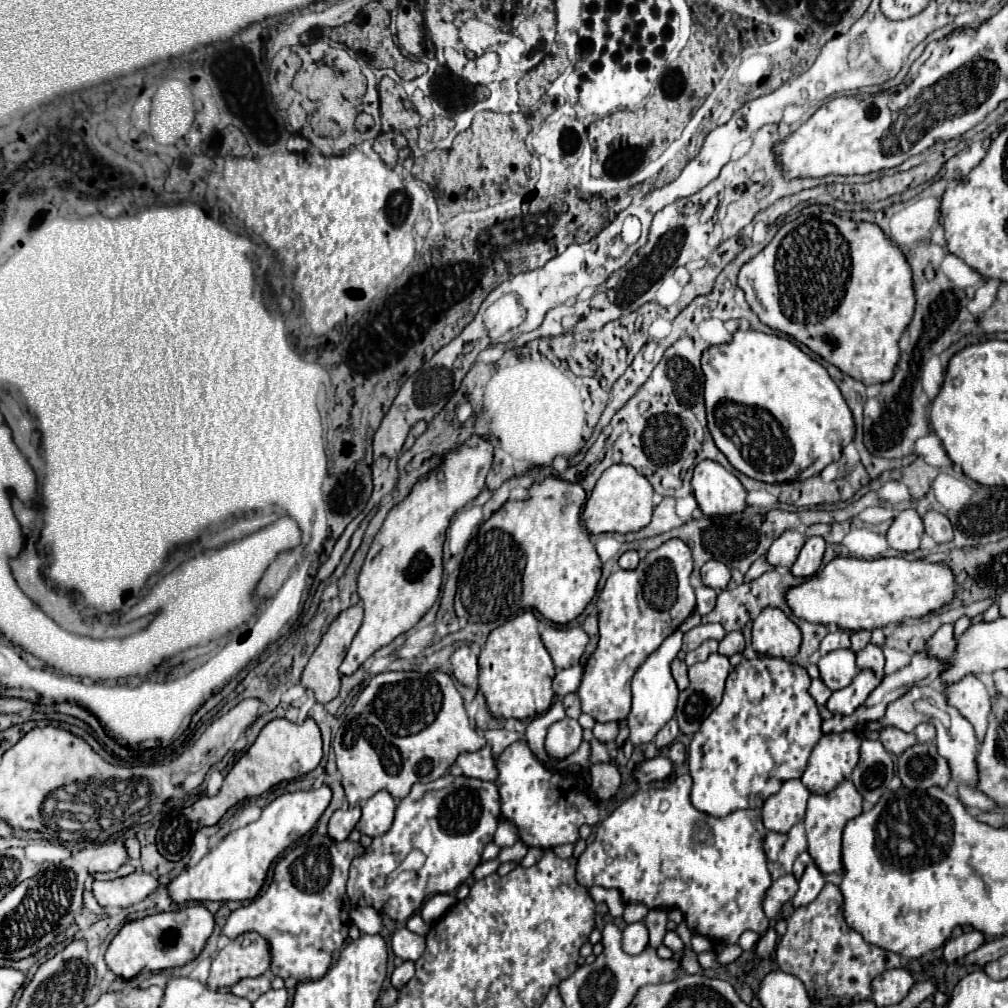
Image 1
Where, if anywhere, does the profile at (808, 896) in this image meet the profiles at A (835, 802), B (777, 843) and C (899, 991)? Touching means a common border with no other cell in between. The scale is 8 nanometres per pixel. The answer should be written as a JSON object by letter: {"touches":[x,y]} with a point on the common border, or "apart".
{"A":{"touches":[819,868]},"B":"apart","C":"apart"}

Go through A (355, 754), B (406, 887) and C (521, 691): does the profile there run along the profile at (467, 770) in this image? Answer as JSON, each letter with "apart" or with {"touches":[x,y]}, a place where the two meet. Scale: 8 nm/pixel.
{"A":{"touches":[467,751]},"B":{"touches":[474,778]},"C":"apart"}

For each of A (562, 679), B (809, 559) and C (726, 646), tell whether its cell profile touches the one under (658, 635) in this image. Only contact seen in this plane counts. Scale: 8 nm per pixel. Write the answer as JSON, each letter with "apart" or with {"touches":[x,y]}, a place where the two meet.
{"A":{"touches":[581,679]},"B":"apart","C":"apart"}

